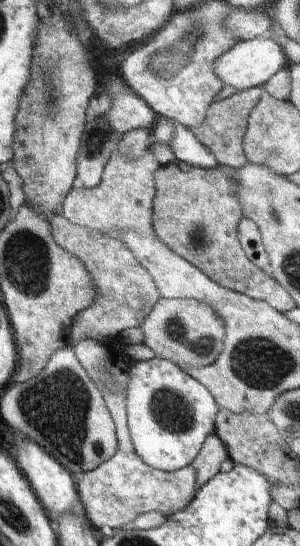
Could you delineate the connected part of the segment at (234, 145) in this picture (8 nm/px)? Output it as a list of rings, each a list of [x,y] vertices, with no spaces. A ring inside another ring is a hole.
[[[263,86],[244,91],[237,91],[229,98],[219,102],[212,102],[207,109],[201,126],[189,129],[201,144],[204,144],[217,159],[219,165],[239,169],[248,164],[244,151],[244,136],[248,129],[248,118],[255,105],[260,101]]]

